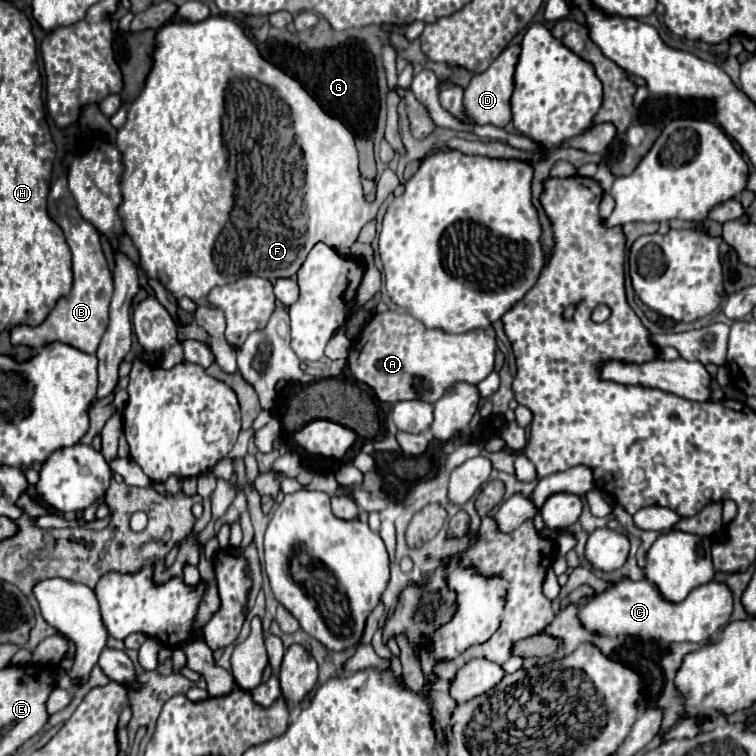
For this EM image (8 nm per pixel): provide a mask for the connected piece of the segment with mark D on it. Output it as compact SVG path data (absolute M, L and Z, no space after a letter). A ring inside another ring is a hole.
M508 46L484 72L474 74L470 84L464 90L464 112L468 118L472 118L476 124L494 124L504 128L512 116L510 116L510 96L512 96L512 72L516 68L520 48L518 46Z

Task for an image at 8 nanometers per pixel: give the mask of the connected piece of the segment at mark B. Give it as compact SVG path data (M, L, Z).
M60 176L50 188L48 214L62 228L66 242L70 246L72 266L74 266L74 286L66 298L60 298L56 302L56 308L48 314L48 318L40 326L36 328L16 326L10 330L10 340L12 340L12 346L28 346L32 350L40 350L42 346L50 342L64 342L86 354L94 354L108 326L108 306L110 306L110 298L114 292L112 272L108 268L108 260L100 246L98 230L80 216L64 176Z

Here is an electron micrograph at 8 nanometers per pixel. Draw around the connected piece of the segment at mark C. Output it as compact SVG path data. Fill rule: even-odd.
M624 578L602 594L594 594L584 606L578 608L578 622L600 636L616 638L628 636L642 642L670 644L670 642L704 642L712 638L724 624L728 624L732 614L732 592L726 584L708 582L694 588L684 602L668 602L660 596L652 582Z

